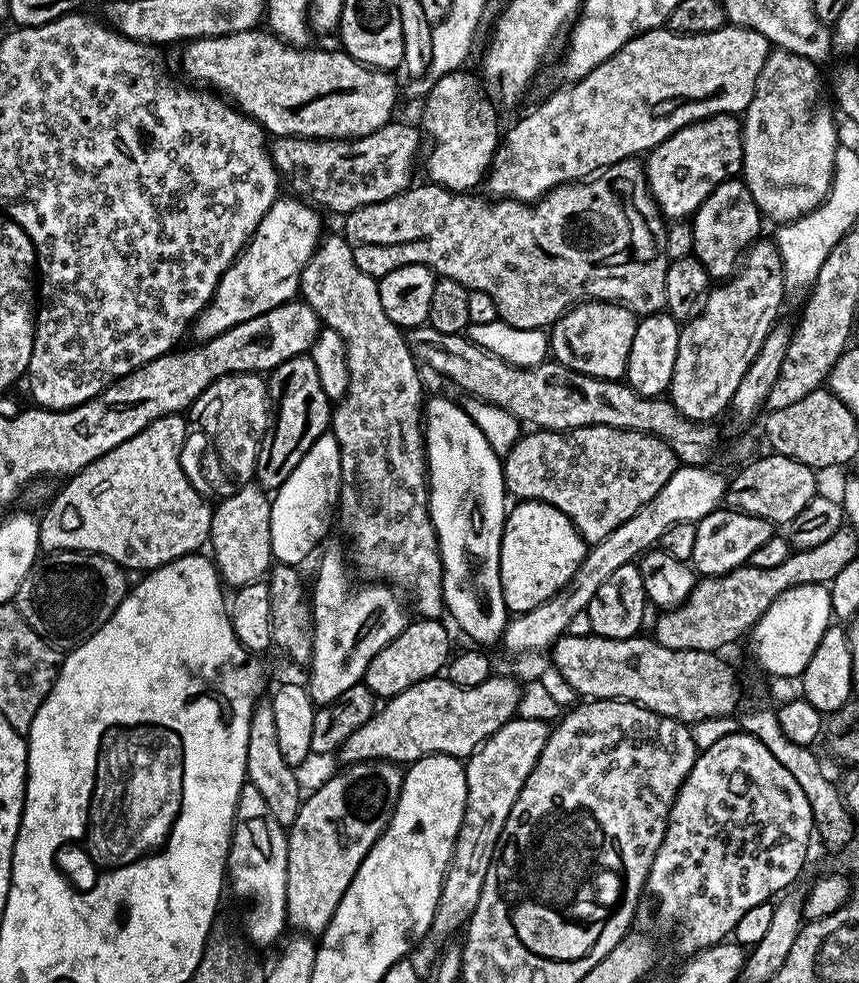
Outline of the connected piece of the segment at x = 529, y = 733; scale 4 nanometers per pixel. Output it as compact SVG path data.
M513 718L508 720L494 734L484 739L483 744L467 757L464 764L466 774L466 810L462 818L462 826L458 830L458 838L454 842L452 857L442 882L442 894L438 898L438 906L434 910L434 922L431 935L450 936L456 930L463 929L468 919L478 906L478 897L482 895L482 882L486 882L486 870L490 870L492 855L496 849L498 838L506 826L506 818L510 818L510 810L514 810L514 802L524 789L526 778L530 778L530 770L534 770L537 758L542 754L542 746L548 741L549 725L540 720L530 718Z

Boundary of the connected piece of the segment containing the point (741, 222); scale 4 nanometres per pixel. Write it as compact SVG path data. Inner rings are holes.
M733 178L714 186L706 202L698 206L695 216L690 220L694 230L692 250L696 260L702 262L713 281L723 282L735 273L748 247L756 243L761 235L760 220L762 221L760 207L756 205L750 190L740 178Z

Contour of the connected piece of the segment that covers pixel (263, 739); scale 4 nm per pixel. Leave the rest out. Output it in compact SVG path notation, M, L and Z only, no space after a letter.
M257 703L250 718L250 734L246 738L246 770L247 783L253 784L266 801L266 810L274 814L274 822L281 824L285 830L291 828L294 818L298 818L298 810L302 803L300 780L297 769L282 758L282 750L278 746L278 733L274 723L274 710L271 703Z

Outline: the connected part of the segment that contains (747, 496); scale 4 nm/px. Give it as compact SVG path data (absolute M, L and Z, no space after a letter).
M775 454L767 455L757 455L747 461L741 467L744 469L733 480L727 481L727 507L734 508L737 512L754 514L758 518L766 518L776 526L780 526L780 524L791 525L796 516L802 514L802 510L806 510L808 503L818 495L817 473L810 466L806 466L794 458Z

